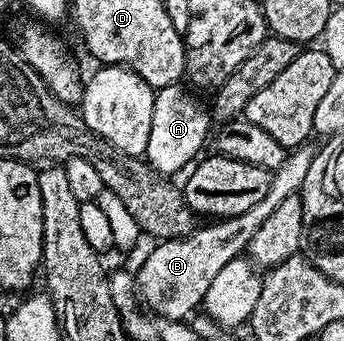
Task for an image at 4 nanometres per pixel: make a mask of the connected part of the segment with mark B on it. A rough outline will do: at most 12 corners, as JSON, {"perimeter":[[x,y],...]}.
{"perimeter":[[316,148],[288,150],[240,215],[156,242],[138,298],[163,318],[198,312],[213,277],[302,188]]}

